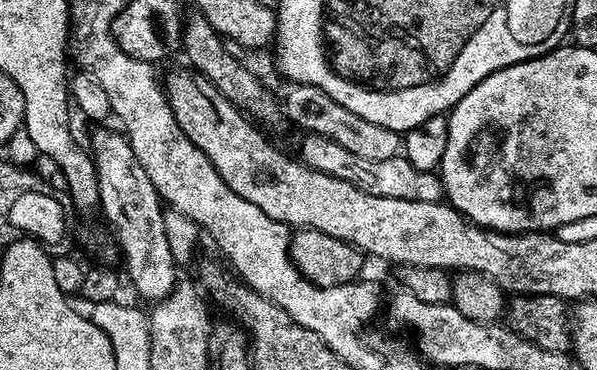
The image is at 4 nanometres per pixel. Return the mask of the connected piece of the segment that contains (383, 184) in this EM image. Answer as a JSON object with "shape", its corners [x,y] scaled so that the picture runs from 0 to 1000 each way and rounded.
{"shape":[[[541,365],[511,368],[506,386],[504,438],[529,457],[536,468],[549,468],[556,478],[570,478],[570,489],[583,489],[583,500],[596,500],[596,511],[610,511],[610,522],[623,522],[623,532],[663,532],[670,543],[724,543],[742,546],[739,481],[725,462],[697,457],[678,416],[668,414],[650,424],[650,435],[616,435],[616,424],[596,424],[596,414],[583,414],[576,392],[563,392]]]}

